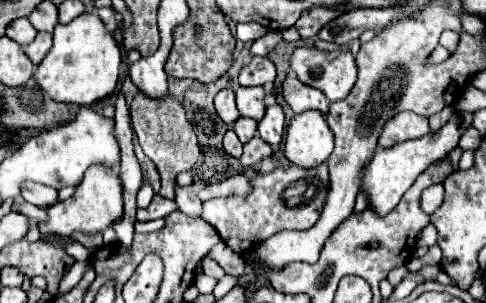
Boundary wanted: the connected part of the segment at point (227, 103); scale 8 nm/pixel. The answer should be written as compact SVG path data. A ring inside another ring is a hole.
M222 89L222 91L216 95L214 105L216 105L216 111L218 111L218 115L222 117L222 121L228 123L228 125L232 125L232 123L240 117L240 111L238 111L238 107L236 107L234 91L232 91L232 89Z

